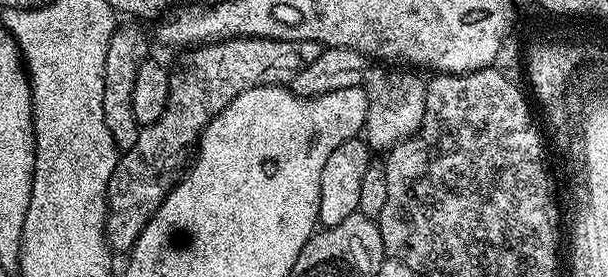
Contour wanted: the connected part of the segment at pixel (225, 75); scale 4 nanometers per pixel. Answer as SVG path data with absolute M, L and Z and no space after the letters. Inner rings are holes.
M223 38L220 42L207 42L186 49L182 53L185 55L178 60L177 67L169 70L169 95L163 116L159 116L155 124L141 127L139 140L135 140L135 145L118 157L115 172L111 172L105 211L105 238L110 247L114 251L122 252L133 249L139 232L143 232L151 216L161 207L161 201L177 185L178 175L190 161L191 151L196 147L209 121L219 116L223 108L227 108L227 104L235 100L235 96L251 88L285 86L292 83L293 77L303 68L307 68L307 64L315 64L315 56L319 56L322 49L320 42L280 42L270 38Z

